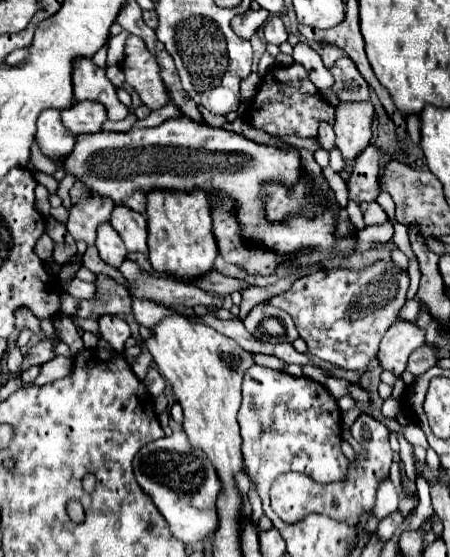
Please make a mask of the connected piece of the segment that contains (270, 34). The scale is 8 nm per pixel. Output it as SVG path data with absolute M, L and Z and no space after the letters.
M271 17L271 19L267 21L263 33L265 33L267 43L273 43L273 45L281 45L281 43L285 43L287 37L289 37L289 33L287 33L281 17Z

